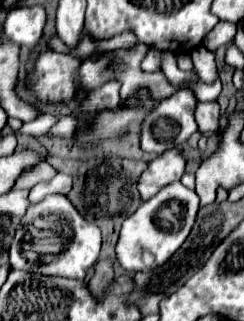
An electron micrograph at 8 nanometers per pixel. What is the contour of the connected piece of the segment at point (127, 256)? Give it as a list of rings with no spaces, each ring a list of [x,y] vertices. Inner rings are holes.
[[[180,180],[162,188],[152,200],[146,200],[132,216],[128,216],[120,230],[120,240],[116,244],[116,260],[126,272],[150,272],[164,262],[184,244],[188,238],[196,214],[200,210],[200,200],[194,190],[188,190]]]

